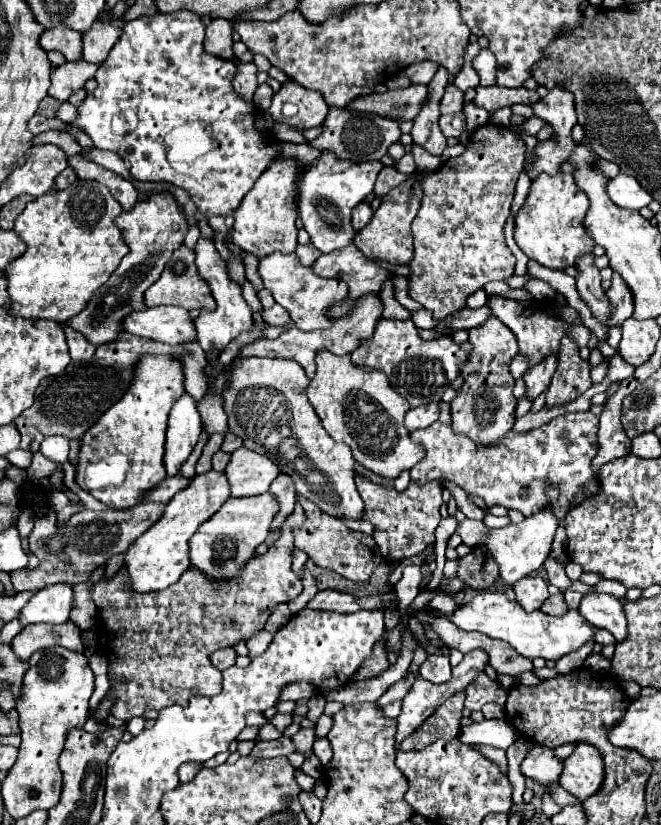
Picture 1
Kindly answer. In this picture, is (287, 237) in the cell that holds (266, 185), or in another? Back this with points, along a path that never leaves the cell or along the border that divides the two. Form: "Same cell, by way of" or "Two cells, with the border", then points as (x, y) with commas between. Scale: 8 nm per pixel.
Same cell, by way of (277, 209)

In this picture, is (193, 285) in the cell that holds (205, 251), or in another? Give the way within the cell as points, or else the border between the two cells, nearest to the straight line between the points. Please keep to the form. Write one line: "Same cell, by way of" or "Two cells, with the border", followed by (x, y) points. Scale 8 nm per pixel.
Two cells, with the border (194, 250), (196, 256), (195, 266), (199, 276), (209, 284), (210, 291), (216, 302), (214, 310), (202, 309), (201, 311)

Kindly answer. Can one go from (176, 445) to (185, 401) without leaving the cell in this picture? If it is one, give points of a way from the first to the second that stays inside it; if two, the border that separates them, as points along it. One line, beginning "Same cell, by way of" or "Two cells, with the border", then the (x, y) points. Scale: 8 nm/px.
Same cell, by way of (182, 423)

